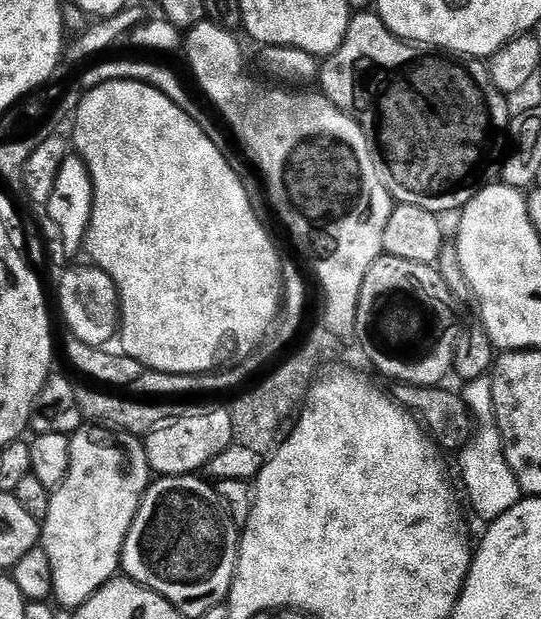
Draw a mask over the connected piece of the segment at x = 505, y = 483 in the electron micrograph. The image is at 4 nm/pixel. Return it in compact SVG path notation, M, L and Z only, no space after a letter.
M490 374L467 381L462 388L464 389L461 389L460 396L465 400L477 423L474 437L460 451L462 477L470 499L471 510L491 521L507 513L515 503L521 500L522 492L515 473L508 467L507 457L504 455L503 437L499 433L494 415Z

